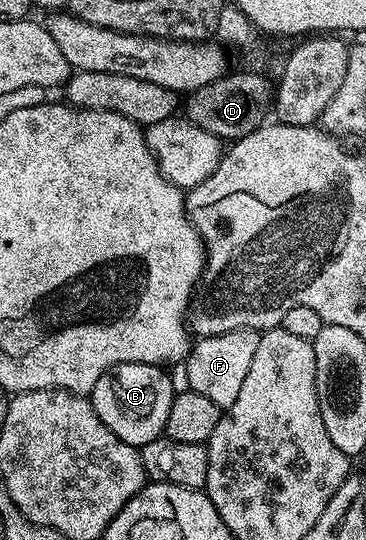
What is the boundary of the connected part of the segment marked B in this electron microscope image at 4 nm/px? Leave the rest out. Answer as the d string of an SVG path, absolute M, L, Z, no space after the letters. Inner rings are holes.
M124 362L109 367L99 376L91 401L99 420L103 420L103 424L107 424L107 428L115 432L119 440L140 448L164 435L175 387L163 371L161 366Z

